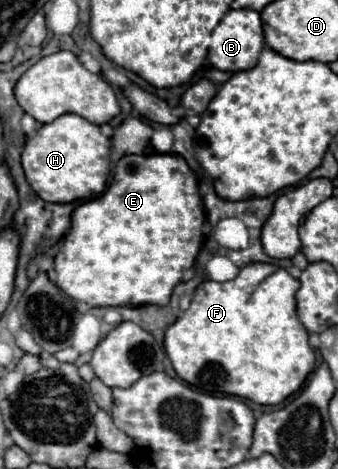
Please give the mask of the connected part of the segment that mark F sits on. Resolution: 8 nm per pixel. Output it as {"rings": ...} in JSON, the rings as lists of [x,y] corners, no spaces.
{"rings":[[[253,262],[253,264],[247,264],[239,270],[239,274],[233,278],[233,280],[227,280],[227,282],[215,282],[215,280],[205,280],[203,284],[197,286],[195,290],[195,296],[191,300],[191,306],[185,310],[185,314],[181,318],[177,318],[167,330],[165,330],[165,352],[177,372],[177,376],[185,382],[189,382],[191,386],[195,386],[197,390],[203,390],[207,394],[229,394],[229,396],[241,396],[241,398],[247,398],[255,404],[269,404],[269,406],[275,406],[275,404],[281,404],[289,394],[297,392],[301,388],[301,384],[305,382],[307,374],[313,370],[315,366],[315,352],[313,348],[309,346],[307,342],[307,330],[303,330],[303,324],[299,322],[297,314],[295,314],[295,294],[299,290],[299,282],[287,274],[283,268],[277,268],[273,264],[265,264],[265,262]]]}

